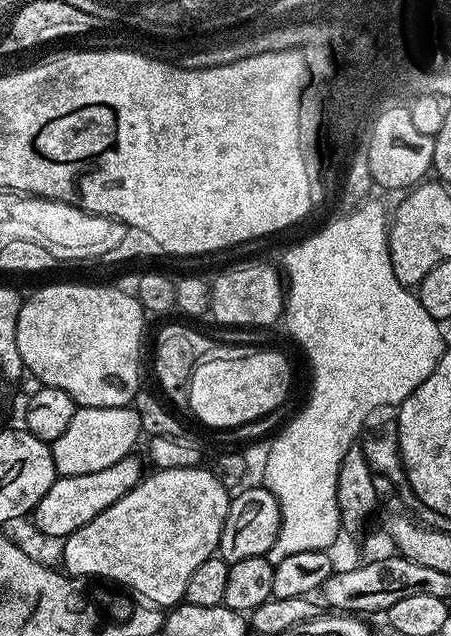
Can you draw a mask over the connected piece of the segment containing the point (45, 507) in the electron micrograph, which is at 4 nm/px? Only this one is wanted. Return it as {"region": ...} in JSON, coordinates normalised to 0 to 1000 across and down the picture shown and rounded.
{"region":[[[295,714],[253,726],[253,733],[235,733],[235,739],[208,739],[208,745],[173,745],[171,748],[133,748],[111,770],[84,789],[75,802],[80,824],[106,843],[146,846],[182,827],[197,824],[211,811],[226,808],[262,783],[297,770],[315,753],[308,715]]]}

